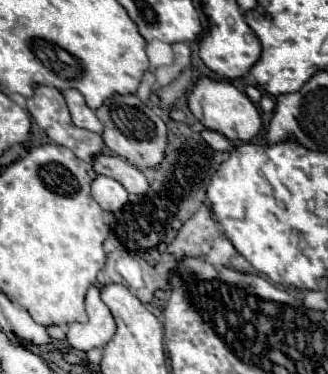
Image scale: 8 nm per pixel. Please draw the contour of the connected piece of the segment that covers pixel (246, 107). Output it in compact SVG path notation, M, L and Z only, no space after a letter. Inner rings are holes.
M210 78L198 80L194 90L188 96L188 108L208 130L216 130L216 132L224 134L228 140L250 142L262 130L262 116L260 116L258 108L252 104L252 100L244 92L234 88L230 82L222 84L222 82L214 82Z

